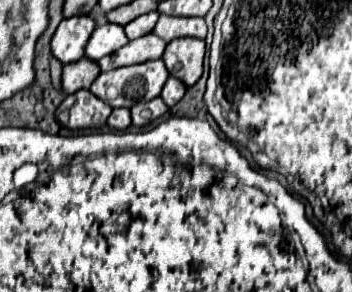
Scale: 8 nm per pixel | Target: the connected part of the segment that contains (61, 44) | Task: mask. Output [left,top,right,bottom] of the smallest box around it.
[50,16,94,64]

